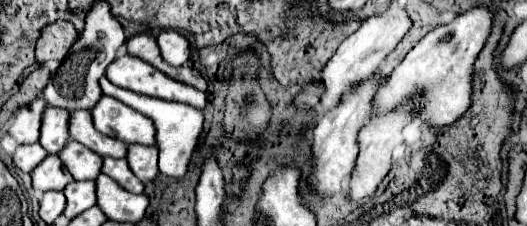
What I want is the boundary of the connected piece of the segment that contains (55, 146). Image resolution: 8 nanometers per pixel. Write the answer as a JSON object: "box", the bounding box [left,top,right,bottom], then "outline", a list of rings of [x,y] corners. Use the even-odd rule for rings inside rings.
{"box":[40,107,70,153],"outline":[[[46,107],[44,123],[42,123],[42,135],[40,135],[40,145],[48,153],[58,153],[68,143],[68,139],[70,139],[68,119],[70,119],[68,111],[58,109],[58,107],[56,109],[54,107]]]}

